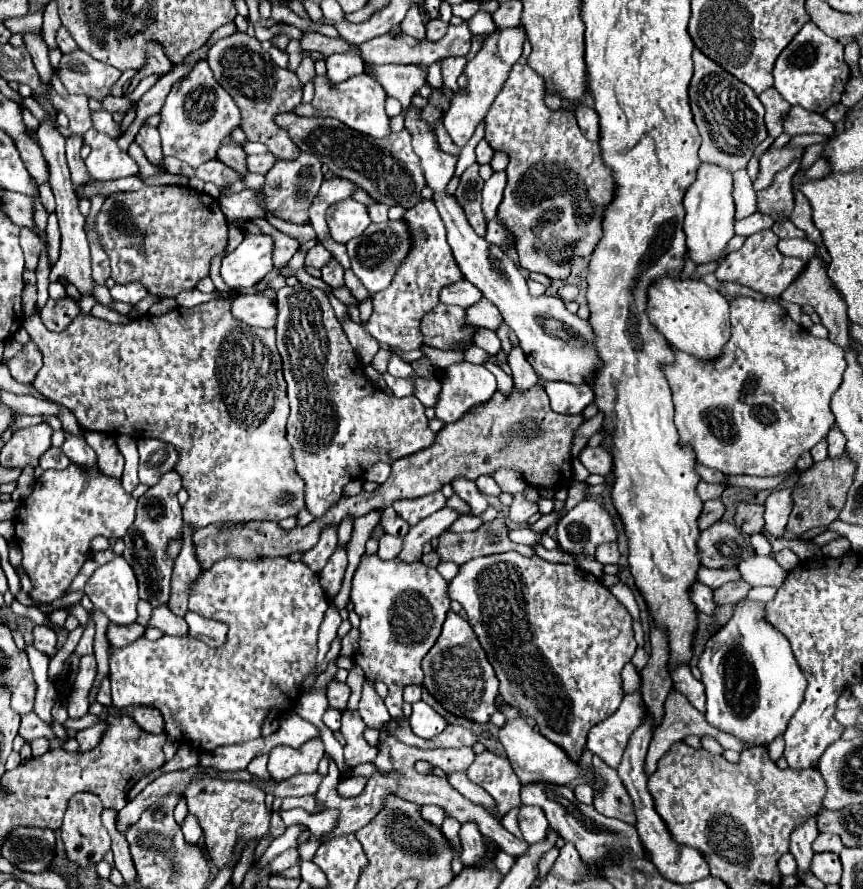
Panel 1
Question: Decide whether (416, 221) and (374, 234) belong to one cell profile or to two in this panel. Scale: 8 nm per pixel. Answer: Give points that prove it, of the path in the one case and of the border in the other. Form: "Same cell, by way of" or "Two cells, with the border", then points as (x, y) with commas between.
Two cells, with the border (397, 269), (398, 264), (405, 259), (406, 252), (409, 252), (410, 249), (409, 230), (406, 230), (406, 226), (404, 226), (404, 222), (401, 219)

